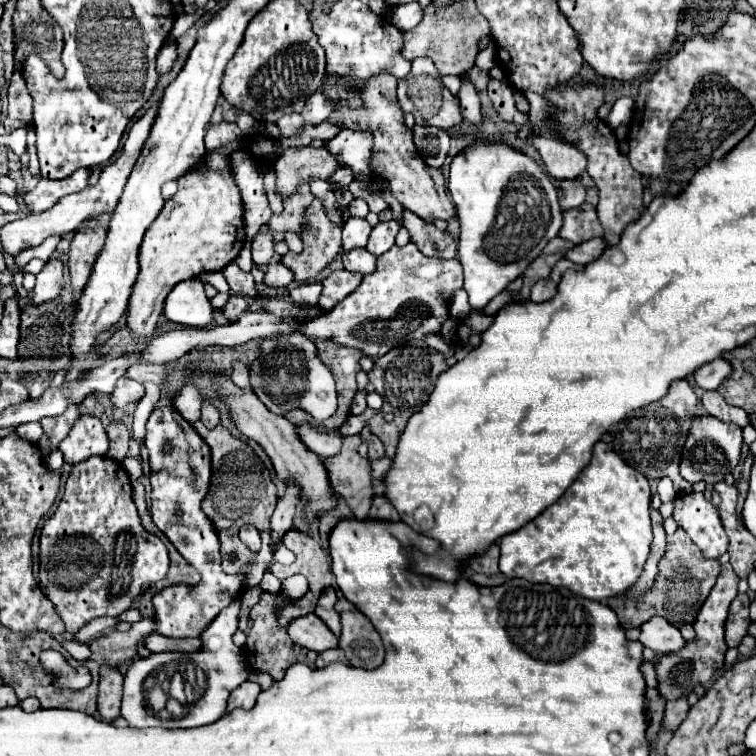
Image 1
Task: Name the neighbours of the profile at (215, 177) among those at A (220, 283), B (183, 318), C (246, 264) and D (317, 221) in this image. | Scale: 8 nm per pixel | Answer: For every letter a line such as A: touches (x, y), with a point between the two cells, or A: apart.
A: touches (208, 272)
B: touches (171, 289)
C: touches (241, 250)
D: apart

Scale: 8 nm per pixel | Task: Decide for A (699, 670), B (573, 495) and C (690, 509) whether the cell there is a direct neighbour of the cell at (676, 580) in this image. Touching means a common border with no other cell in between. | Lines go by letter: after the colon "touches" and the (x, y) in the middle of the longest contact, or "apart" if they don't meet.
A: touches (707, 595)
B: touches (615, 595)
C: touches (696, 544)

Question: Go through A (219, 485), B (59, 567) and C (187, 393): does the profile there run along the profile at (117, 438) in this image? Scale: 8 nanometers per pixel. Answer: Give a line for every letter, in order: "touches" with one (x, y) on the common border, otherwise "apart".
A: apart
B: touches (113, 459)
C: apart

